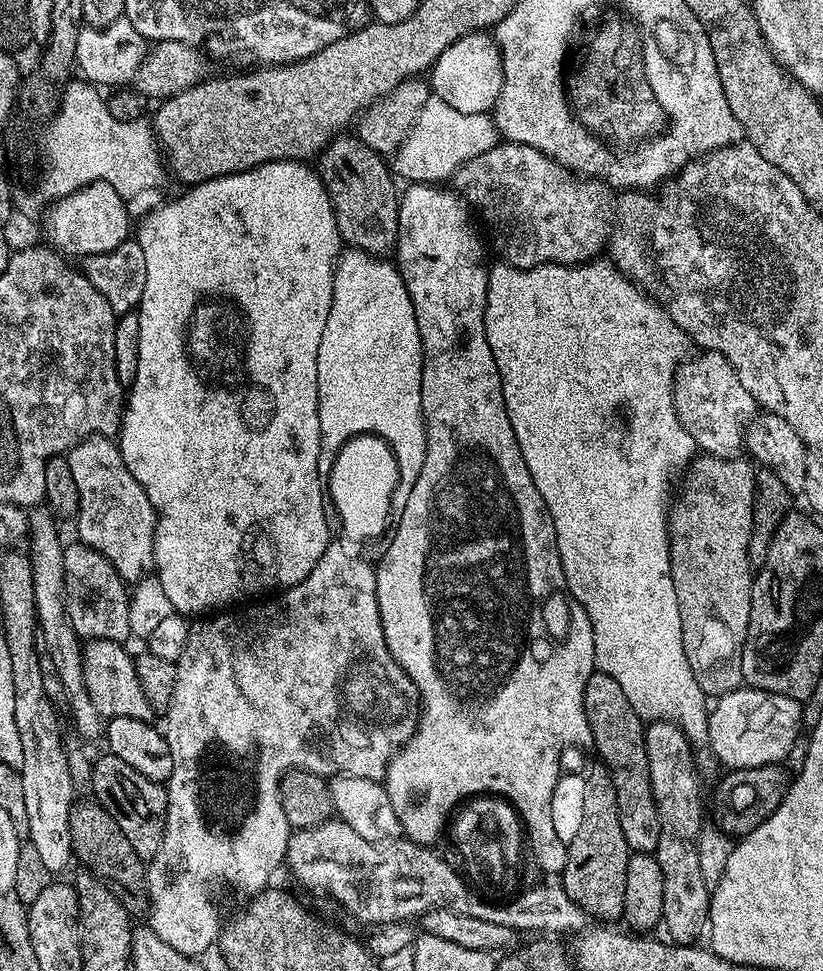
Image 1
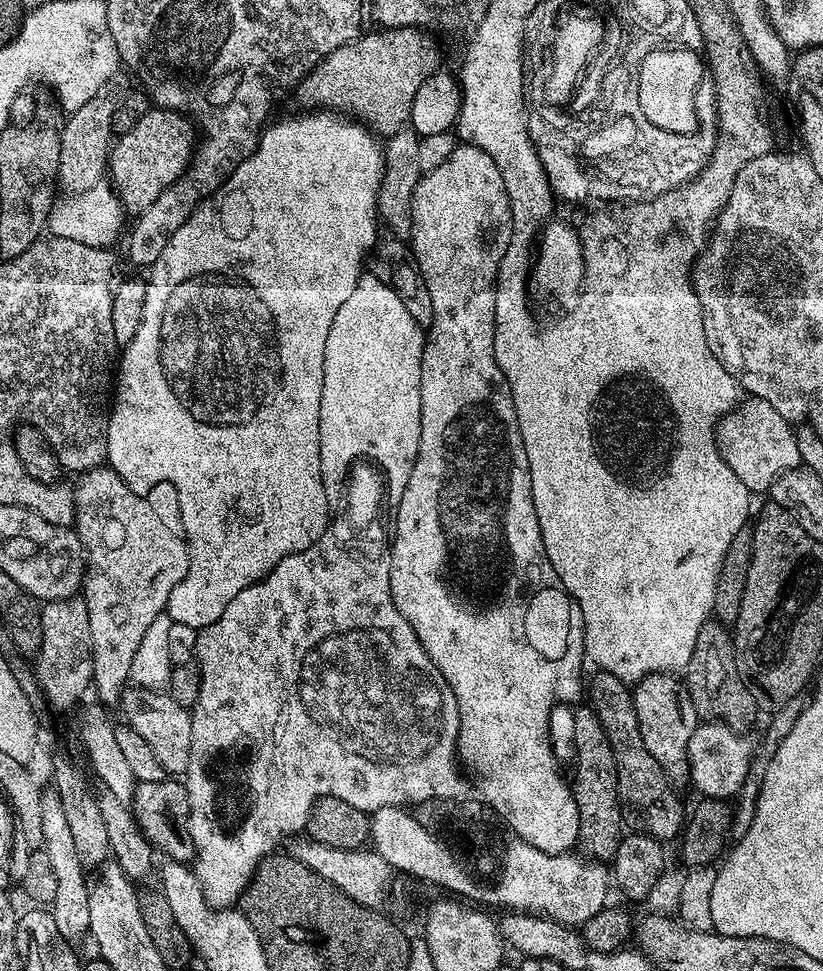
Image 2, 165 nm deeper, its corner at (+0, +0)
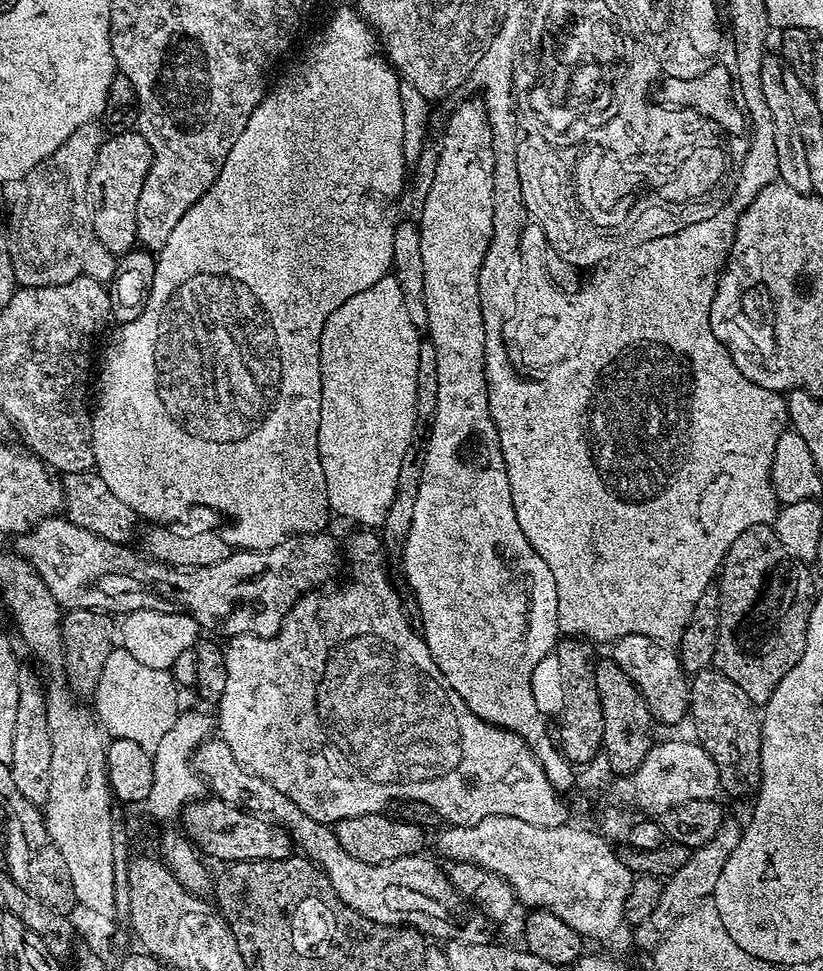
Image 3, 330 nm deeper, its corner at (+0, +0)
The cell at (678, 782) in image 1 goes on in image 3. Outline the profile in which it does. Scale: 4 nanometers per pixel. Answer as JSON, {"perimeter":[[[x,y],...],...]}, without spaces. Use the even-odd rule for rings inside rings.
{"perimeter":[[[626,634],[620,640],[615,641],[611,648],[610,659],[618,666],[622,666],[622,670],[626,670],[626,674],[630,677],[630,682],[634,682],[638,686],[638,690],[650,710],[653,721],[657,725],[676,724],[683,716],[685,719],[689,715],[690,680],[685,673],[684,667],[680,664],[679,655],[669,645],[661,644],[660,641],[654,638],[646,638],[642,634]]]}

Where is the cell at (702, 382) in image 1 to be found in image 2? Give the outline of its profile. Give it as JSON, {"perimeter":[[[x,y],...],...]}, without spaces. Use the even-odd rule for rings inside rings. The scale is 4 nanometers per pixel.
{"perimeter":[[[748,398],[735,410],[729,412],[717,427],[716,442],[720,445],[720,453],[726,464],[730,466],[730,470],[734,470],[738,478],[742,478],[742,486],[746,486],[752,494],[767,493],[779,476],[791,472],[793,468],[801,467],[793,425],[786,418],[782,418],[782,414],[778,414],[778,410],[774,410],[774,406],[770,406],[770,402],[765,400]]]}

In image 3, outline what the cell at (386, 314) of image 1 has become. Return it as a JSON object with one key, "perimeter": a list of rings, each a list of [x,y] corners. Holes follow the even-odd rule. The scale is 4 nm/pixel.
{"perimeter":[[[391,274],[383,276],[378,282],[374,282],[374,286],[362,290],[362,294],[354,294],[354,298],[342,302],[342,306],[338,306],[332,311],[326,326],[322,330],[320,359],[324,362],[336,360],[332,364],[336,373],[333,374],[332,380],[330,376],[330,379],[322,386],[320,421],[318,422],[318,454],[322,462],[322,474],[326,474],[326,486],[330,486],[330,490],[326,490],[328,507],[333,513],[342,510],[342,518],[346,514],[350,514],[350,522],[353,525],[363,526],[368,530],[376,530],[383,525],[386,510],[390,510],[390,502],[394,502],[394,494],[398,486],[398,470],[402,470],[402,454],[406,454],[416,429],[414,394],[417,389],[418,350],[421,339],[421,333],[414,326],[414,322],[410,322],[410,318],[406,314],[406,302],[402,299],[402,289],[399,288],[396,277]]]}

